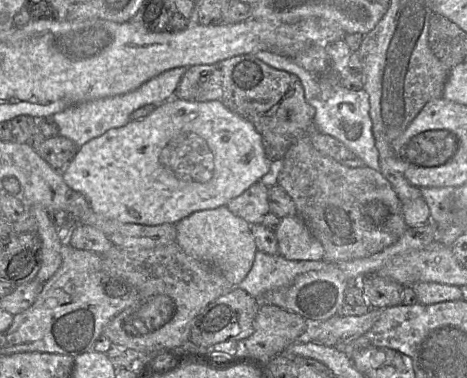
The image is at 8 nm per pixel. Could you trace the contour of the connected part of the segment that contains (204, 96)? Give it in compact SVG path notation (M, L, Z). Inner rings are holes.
M253 54L238 55L210 65L186 68L175 90L176 99L219 101L231 112L253 124L261 135L270 161L283 159L289 147L300 137L315 134L315 109L306 101L299 78L274 69Z

